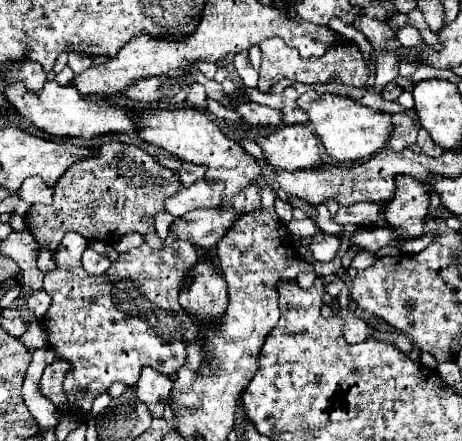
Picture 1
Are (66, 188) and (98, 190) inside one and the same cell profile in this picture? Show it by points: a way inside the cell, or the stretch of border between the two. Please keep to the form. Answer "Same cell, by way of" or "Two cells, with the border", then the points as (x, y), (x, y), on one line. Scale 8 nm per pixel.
Same cell, by way of (83, 198)

